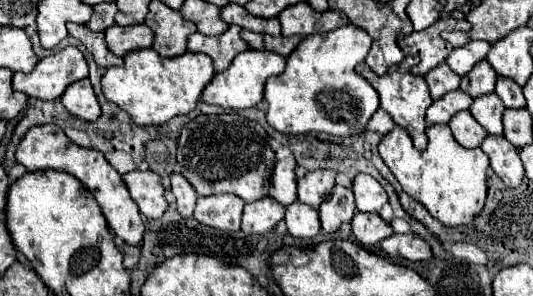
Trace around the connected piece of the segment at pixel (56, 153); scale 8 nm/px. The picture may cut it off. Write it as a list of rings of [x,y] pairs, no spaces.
[[[36,125],[20,141],[20,147],[16,149],[16,159],[28,171],[56,169],[56,171],[72,173],[94,195],[94,199],[98,201],[102,213],[106,215],[106,221],[108,221],[110,229],[114,231],[114,235],[124,239],[128,245],[140,245],[146,229],[144,229],[144,221],[142,221],[142,215],[138,211],[138,205],[132,201],[132,197],[130,197],[130,193],[128,193],[128,189],[122,181],[122,175],[106,161],[106,157],[100,151],[74,145],[64,135],[64,131],[56,125]]]

